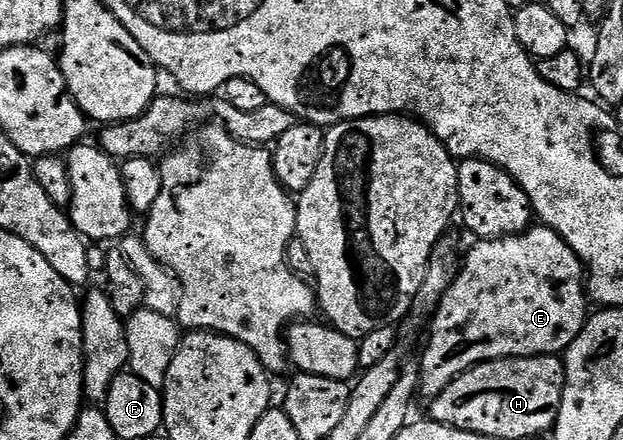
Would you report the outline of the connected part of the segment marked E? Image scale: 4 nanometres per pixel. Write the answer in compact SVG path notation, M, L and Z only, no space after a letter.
M532 226L520 235L506 236L503 240L479 240L476 245L468 254L467 261L464 264L462 261L455 281L443 295L443 301L429 324L431 341L421 359L421 392L427 398L441 394L451 380L486 360L566 353L589 319L584 269L575 252L552 228Z

